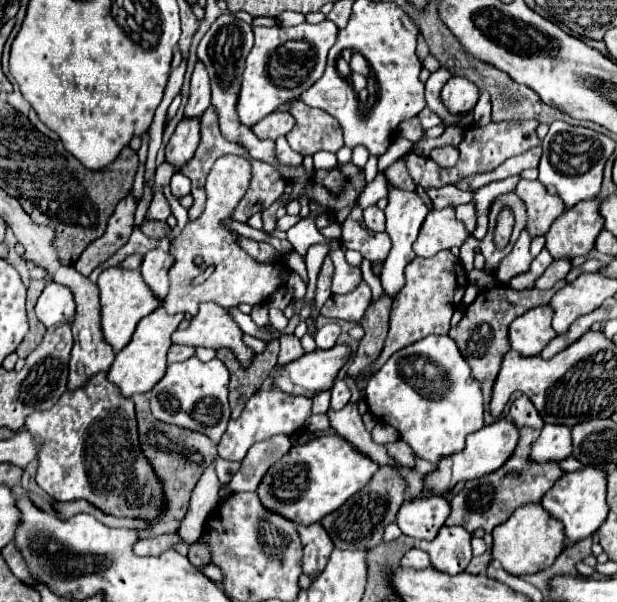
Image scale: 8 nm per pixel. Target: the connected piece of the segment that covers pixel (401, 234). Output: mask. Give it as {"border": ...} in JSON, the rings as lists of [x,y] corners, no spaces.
{"border":[[[390,186],[388,206],[386,206],[384,212],[386,212],[386,232],[392,238],[392,250],[390,250],[390,254],[388,254],[386,262],[384,262],[384,270],[380,274],[380,282],[382,282],[382,288],[390,296],[394,296],[404,284],[404,268],[406,268],[406,264],[410,264],[416,258],[416,254],[412,250],[412,242],[416,240],[418,230],[420,230],[420,226],[422,226],[422,222],[424,222],[424,218],[428,214],[428,210],[426,210],[426,206],[424,206],[424,202],[422,202],[422,198],[418,194],[396,190],[396,188]]]}

